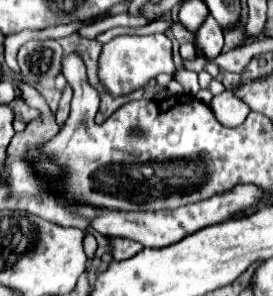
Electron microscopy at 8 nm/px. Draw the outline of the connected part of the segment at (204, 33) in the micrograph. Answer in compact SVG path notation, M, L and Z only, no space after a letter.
M208 16L206 18L206 22L199 28L195 38L202 52L204 52L204 56L214 59L220 54L222 44L224 44L224 38L222 38L222 28L214 20L214 16Z

